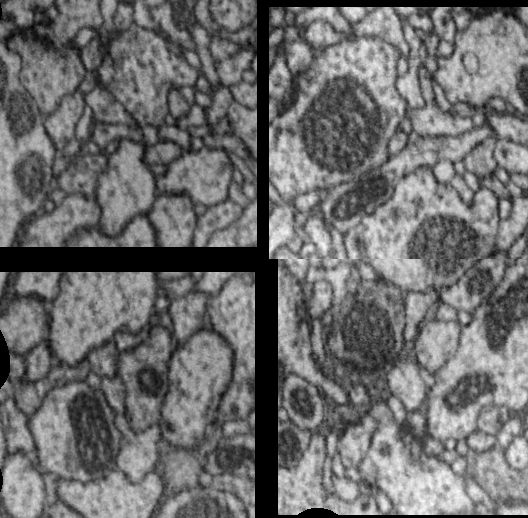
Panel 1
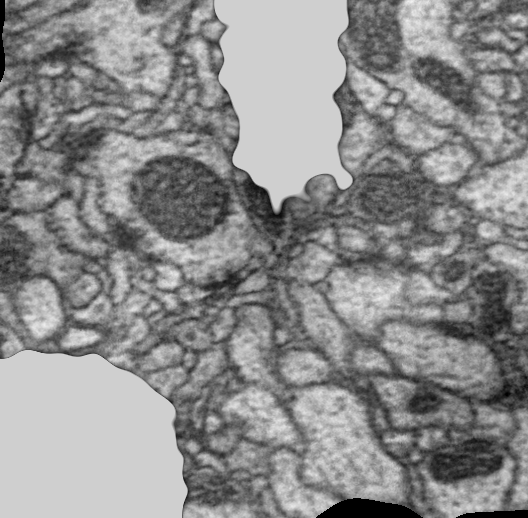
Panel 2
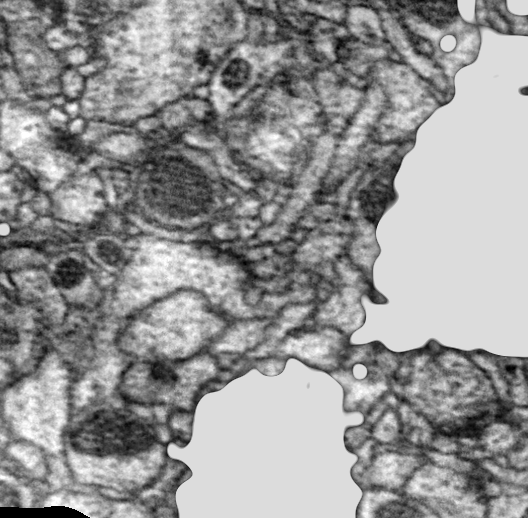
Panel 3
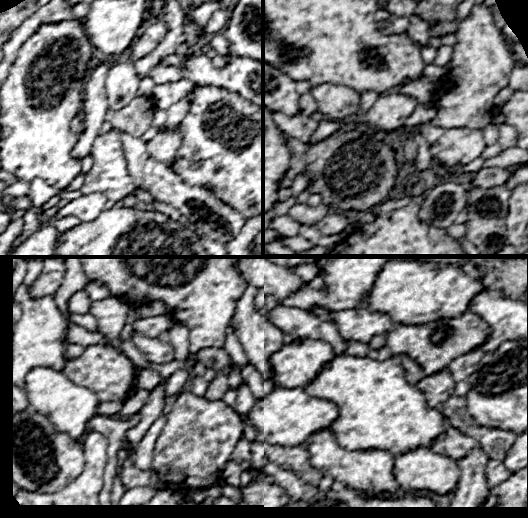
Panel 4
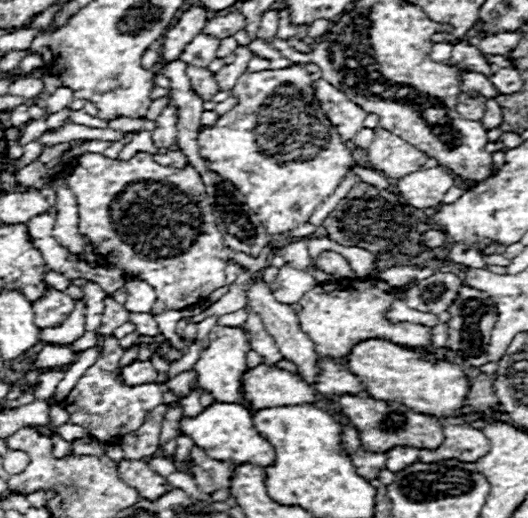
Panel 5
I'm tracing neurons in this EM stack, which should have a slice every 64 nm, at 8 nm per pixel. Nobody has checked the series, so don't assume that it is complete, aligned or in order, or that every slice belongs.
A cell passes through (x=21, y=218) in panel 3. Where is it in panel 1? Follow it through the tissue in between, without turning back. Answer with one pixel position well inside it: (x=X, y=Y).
(x=343, y=489)

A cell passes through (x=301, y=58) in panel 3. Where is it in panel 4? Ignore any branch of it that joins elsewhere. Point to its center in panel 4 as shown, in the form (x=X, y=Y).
(x=176, y=113)

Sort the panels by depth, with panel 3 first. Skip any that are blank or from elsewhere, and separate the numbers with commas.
3, 4, 1, 5, 2

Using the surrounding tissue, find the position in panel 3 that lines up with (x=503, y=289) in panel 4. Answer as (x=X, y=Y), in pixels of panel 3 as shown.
(x=89, y=360)

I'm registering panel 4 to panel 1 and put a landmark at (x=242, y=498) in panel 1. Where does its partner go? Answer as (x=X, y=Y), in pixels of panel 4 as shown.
(x=525, y=218)

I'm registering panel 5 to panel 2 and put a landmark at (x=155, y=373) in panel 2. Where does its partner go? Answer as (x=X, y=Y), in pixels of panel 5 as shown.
(x=128, y=394)

